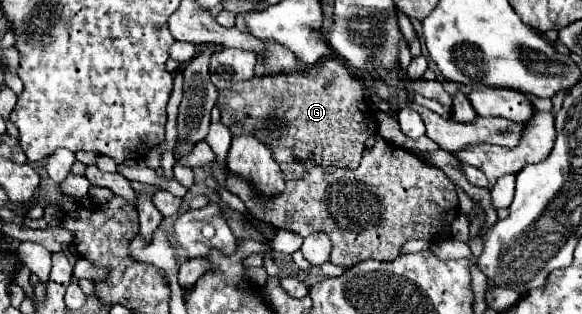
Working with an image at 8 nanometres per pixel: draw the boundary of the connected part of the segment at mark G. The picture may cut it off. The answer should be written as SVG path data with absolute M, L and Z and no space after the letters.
M329 58L315 66L295 70L287 76L261 76L251 78L247 82L235 84L231 90L219 90L219 108L221 108L221 122L229 128L233 136L251 134L259 138L259 142L267 144L273 152L275 162L279 164L285 180L301 180L305 172L313 166L335 166L335 168L357 168L363 156L365 140L377 134L377 124L365 106L365 86L359 78L351 76L349 70Z

